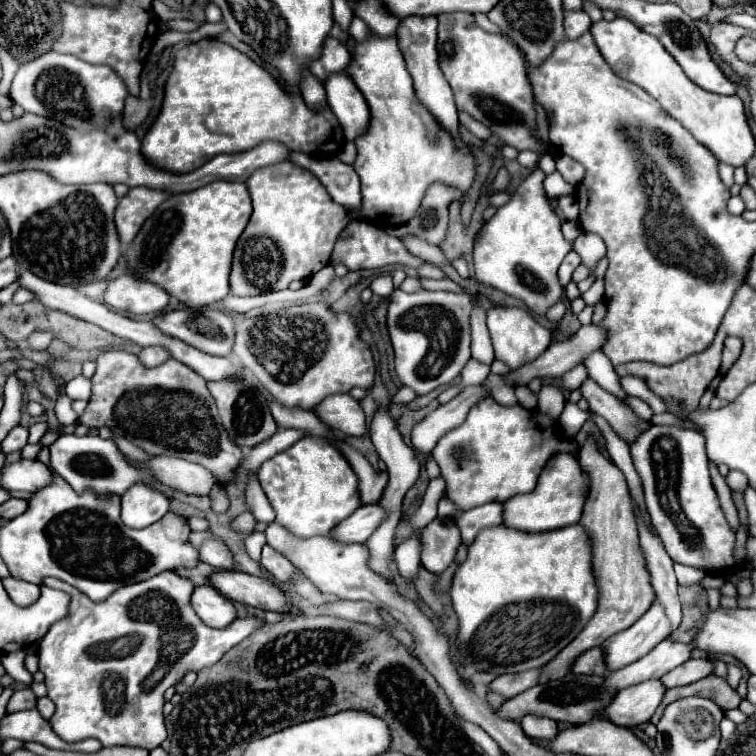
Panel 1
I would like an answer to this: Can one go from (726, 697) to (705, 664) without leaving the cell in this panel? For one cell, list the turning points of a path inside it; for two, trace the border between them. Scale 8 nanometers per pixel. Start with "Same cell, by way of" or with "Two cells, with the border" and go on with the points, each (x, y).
Two cells, with the border (667, 689), (693, 684), (694, 682), (698, 682), (698, 680), (702, 680), (702, 678), (706, 678), (707, 675), (714, 673)

